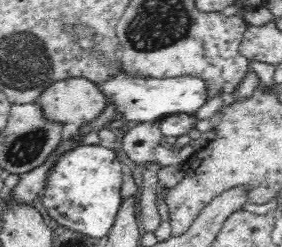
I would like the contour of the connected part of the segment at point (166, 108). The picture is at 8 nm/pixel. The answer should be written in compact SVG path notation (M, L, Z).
M123 70L108 78L106 82L96 83L106 95L106 102L112 103L116 111L126 120L150 122L175 114L194 115L208 100L206 81L196 75L182 75L168 78L148 78L147 76L129 76Z

